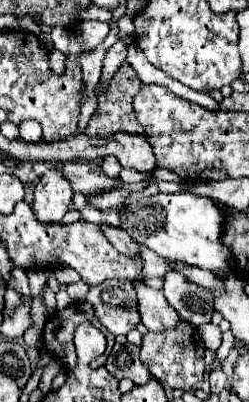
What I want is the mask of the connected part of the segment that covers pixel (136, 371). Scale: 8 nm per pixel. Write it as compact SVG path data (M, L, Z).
M115 344L107 358L105 368L117 380L129 378L137 386L149 382L149 378L151 378L149 370L139 360L139 346L135 346L135 344Z

